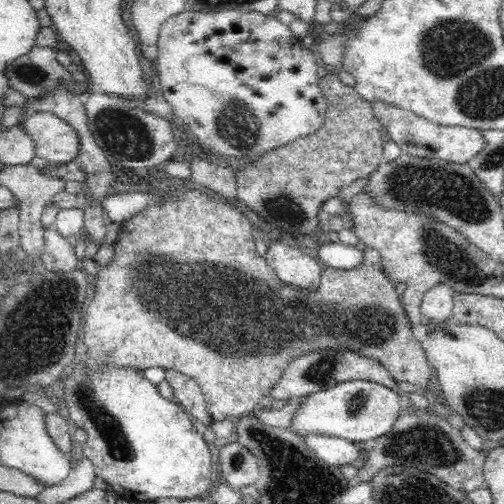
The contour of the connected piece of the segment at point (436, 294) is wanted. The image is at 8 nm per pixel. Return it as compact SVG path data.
M438 283L425 293L420 304L422 324L426 324L428 320L433 322L444 322L454 317L453 302L456 292L452 291L452 287L448 284Z

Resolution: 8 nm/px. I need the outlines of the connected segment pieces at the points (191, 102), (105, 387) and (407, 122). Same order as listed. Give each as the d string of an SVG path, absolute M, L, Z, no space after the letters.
M221 9L218 12L182 12L168 17L162 24L158 40L158 64L156 66L157 91L173 108L173 112L183 124L196 136L202 146L207 146L218 157L225 160L236 158L239 161L245 157L255 159L262 154L273 151L278 147L292 143L295 139L316 132L323 124L327 112L327 100L321 94L318 74L318 58L312 49L307 50L302 40L286 27L273 14L260 12L242 12L241 9Z
M78 366L66 378L64 394L69 418L74 420L75 427L87 432L87 440L81 445L84 456L91 460L97 476L107 481L108 489L117 496L132 502L156 503L159 498L200 500L204 498L201 495L209 492L213 483L210 480L212 454L208 445L192 427L192 418L186 415L180 405L170 402L170 399L160 398L154 385L142 375L142 370L114 370L86 376L86 370Z
M376 101L372 105L374 114L378 117L382 127L386 129L391 140L398 147L403 148L403 152L406 152L407 155L444 160L446 163L465 164L474 159L474 156L477 156L485 146L482 132L478 129L437 125L416 113L384 104L382 101Z

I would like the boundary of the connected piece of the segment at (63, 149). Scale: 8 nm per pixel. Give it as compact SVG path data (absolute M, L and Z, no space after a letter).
M48 112L32 113L19 124L34 141L35 156L51 166L60 166L78 158L78 134L65 120Z

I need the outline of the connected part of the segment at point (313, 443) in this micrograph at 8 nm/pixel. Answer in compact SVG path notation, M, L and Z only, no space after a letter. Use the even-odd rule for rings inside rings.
M312 433L312 436L306 438L306 444L324 463L332 466L350 465L358 458L359 449L354 442L340 439L340 437Z

